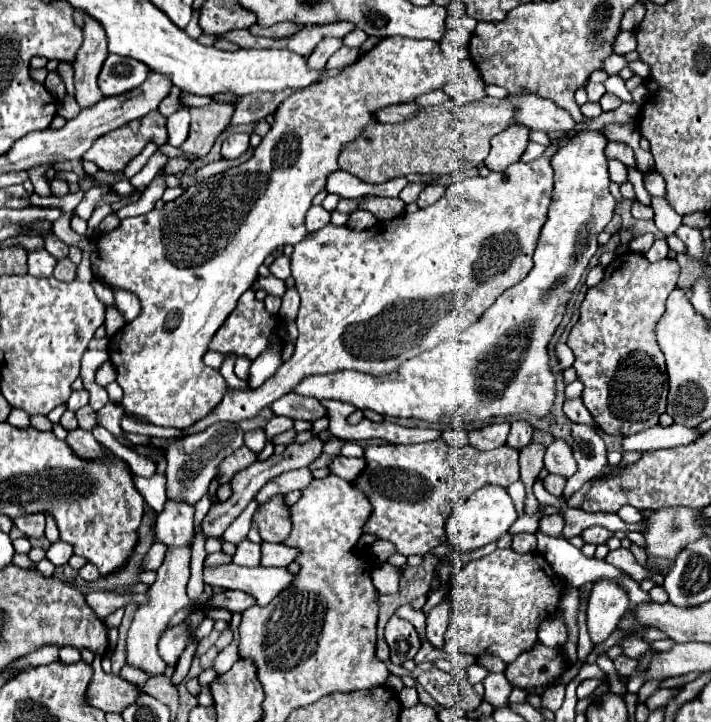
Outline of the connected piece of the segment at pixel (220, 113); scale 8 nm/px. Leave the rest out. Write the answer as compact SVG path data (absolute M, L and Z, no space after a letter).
M212 102L202 108L190 108L190 114L192 114L190 134L188 134L186 142L180 146L180 150L198 160L210 152L218 134L230 126L234 106L222 104L222 102Z

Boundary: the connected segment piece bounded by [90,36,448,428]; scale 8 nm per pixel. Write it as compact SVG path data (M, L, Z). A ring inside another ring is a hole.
M406 36L384 38L340 76L286 98L276 110L272 130L262 138L256 154L248 162L192 184L180 198L166 202L164 208L154 208L144 216L124 218L116 230L90 240L90 270L94 278L108 286L128 290L142 302L142 314L112 336L108 346L110 360L118 372L116 382L124 390L122 406L126 414L138 414L158 426L186 428L208 416L220 404L228 392L228 384L218 370L202 362L202 356L216 330L236 308L238 298L256 282L264 258L278 246L298 244L308 234L304 216L312 206L312 198L326 186L326 176L338 168L336 160L342 144L356 140L362 128L374 122L374 110L388 104L412 102L416 96L440 88L446 78L448 62L438 42Z

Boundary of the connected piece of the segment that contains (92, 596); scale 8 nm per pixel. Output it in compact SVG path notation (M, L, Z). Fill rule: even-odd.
M90 590L90 592L86 592L86 602L88 602L88 606L96 612L96 616L98 616L100 620L104 620L110 612L114 612L116 608L125 606L130 602L145 604L146 595L118 595L112 594L112 592L104 592L104 590Z

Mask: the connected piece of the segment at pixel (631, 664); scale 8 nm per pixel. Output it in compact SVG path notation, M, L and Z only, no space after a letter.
M622 654L622 656L618 656L618 658L614 660L614 666L616 666L616 670L618 670L620 676L630 678L632 672L636 670L636 660L634 660L634 658L628 658L628 656Z

